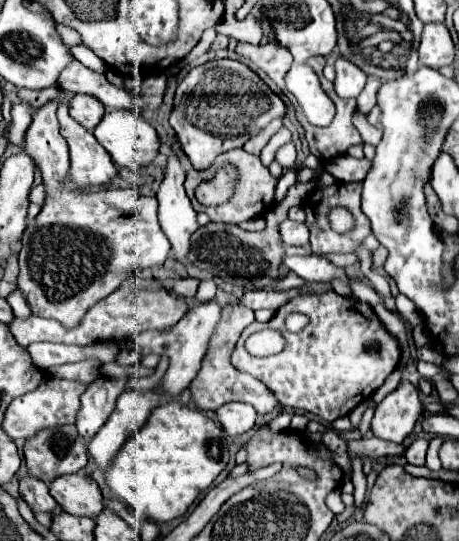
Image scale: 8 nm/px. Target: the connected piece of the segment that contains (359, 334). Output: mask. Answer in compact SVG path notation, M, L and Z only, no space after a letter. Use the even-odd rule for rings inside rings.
M329 289L329 291L323 291L323 293L297 295L289 303L279 307L271 321L267 321L267 323L259 323L259 321L251 323L241 333L231 361L239 371L249 373L249 375L257 377L259 381L263 381L275 393L275 397L279 399L279 403L283 407L291 407L291 409L299 409L299 411L311 413L311 415L317 415L327 425L331 425L335 419L349 415L357 405L367 401L383 385L383 381L397 369L397 365L401 361L401 347L399 347L397 339L387 331L387 327L379 321L379 317L371 309L371 305L367 305L365 301L359 301L355 297L341 297L333 289ZM289 313L303 313L303 315L309 317L309 323L305 325L303 331L291 333L285 327L285 319L287 319ZM261 329L277 329L277 331L281 331L285 335L285 339L287 339L285 349L281 353L277 353L277 355L263 357L263 359L249 355L245 351L243 343L251 333L261 331Z

